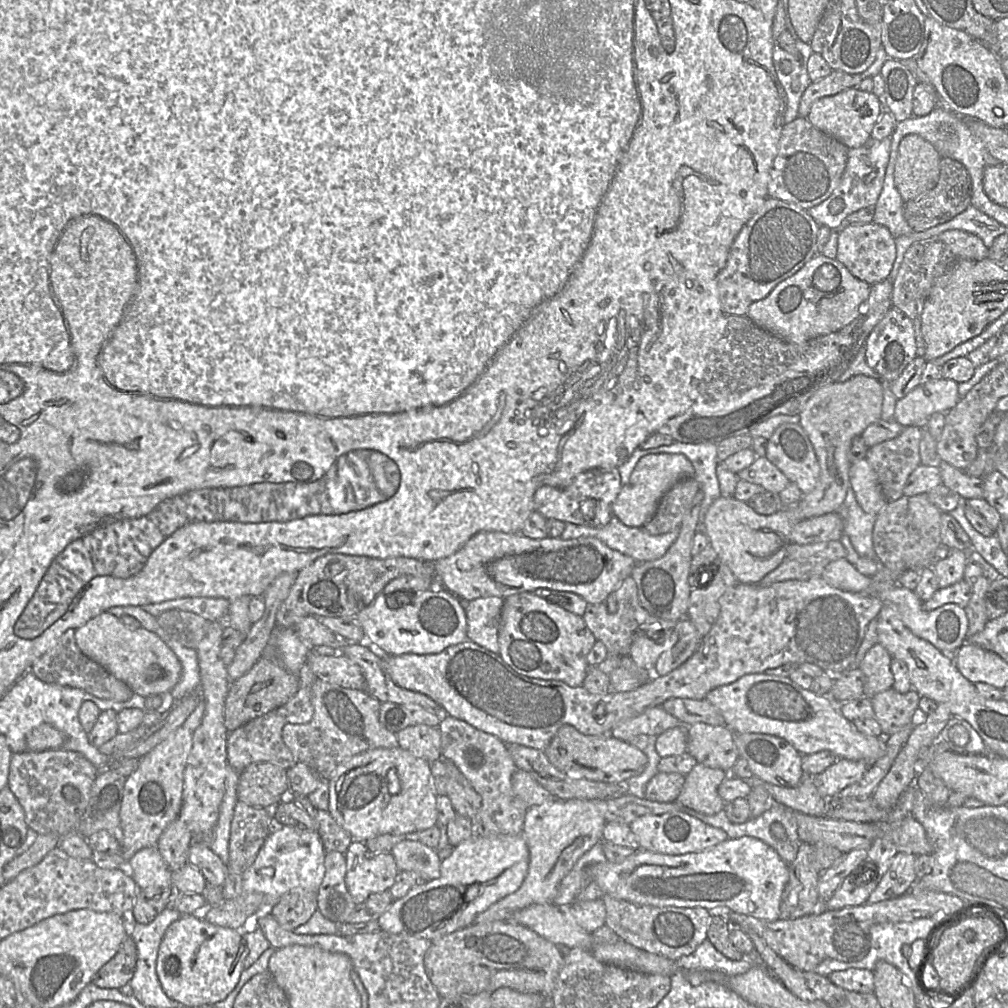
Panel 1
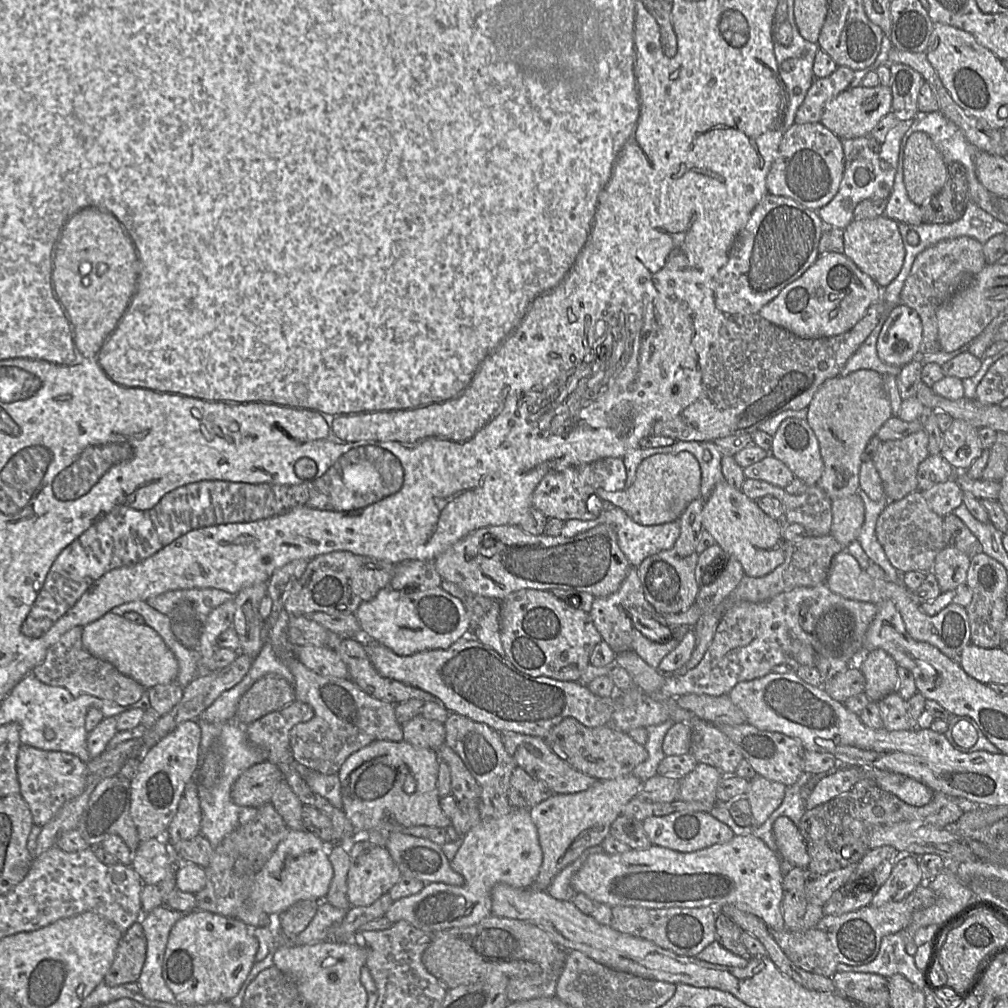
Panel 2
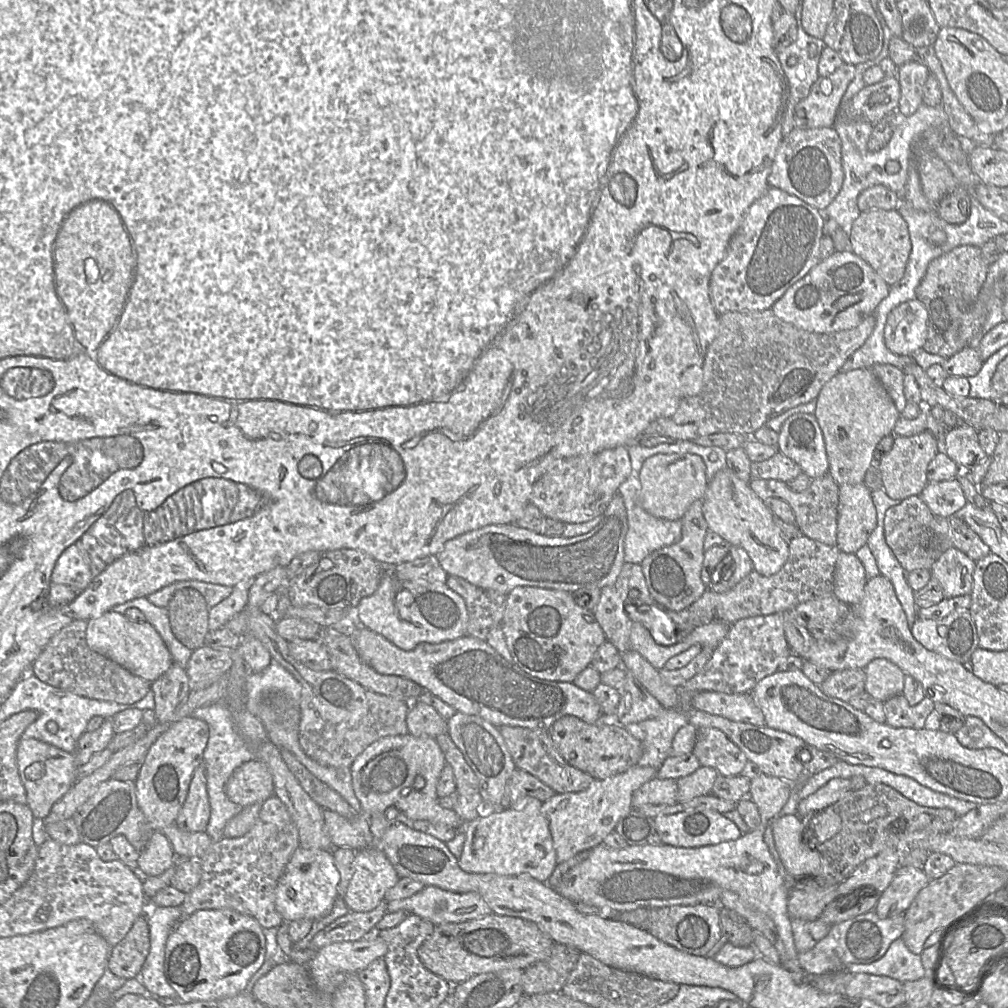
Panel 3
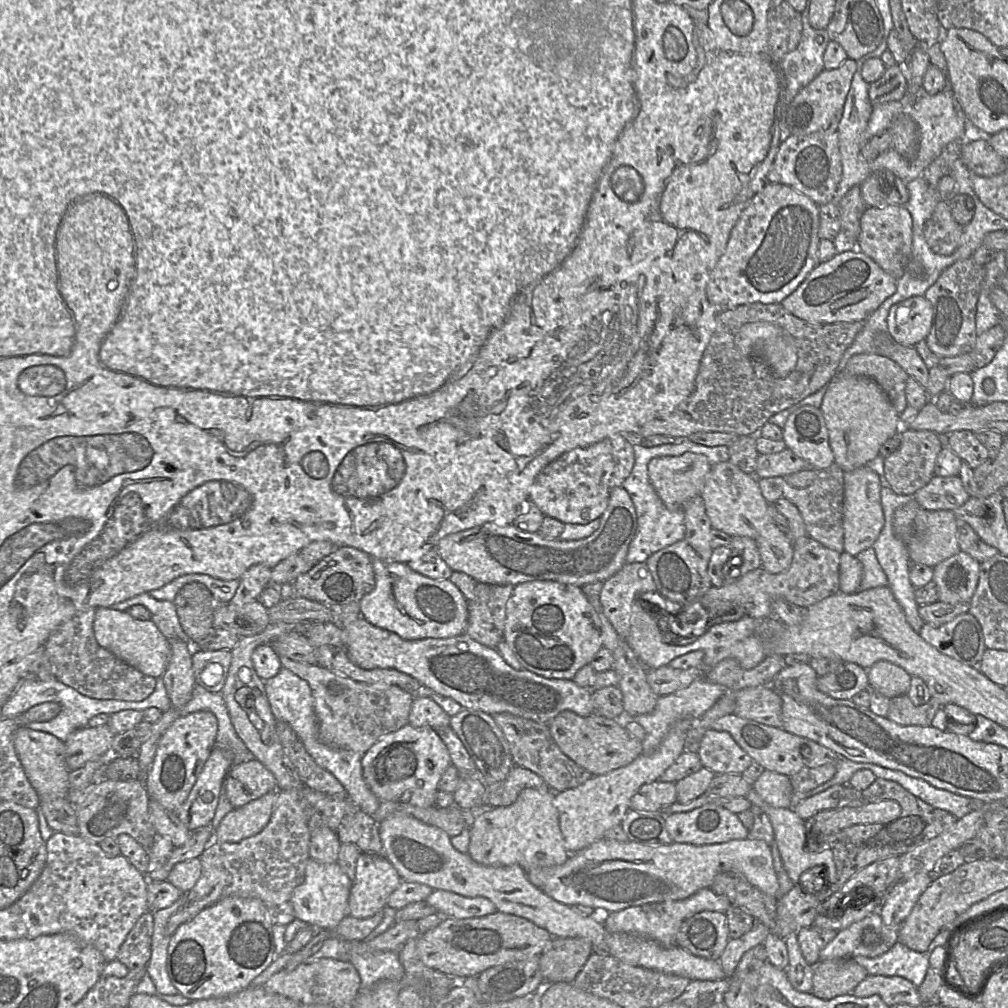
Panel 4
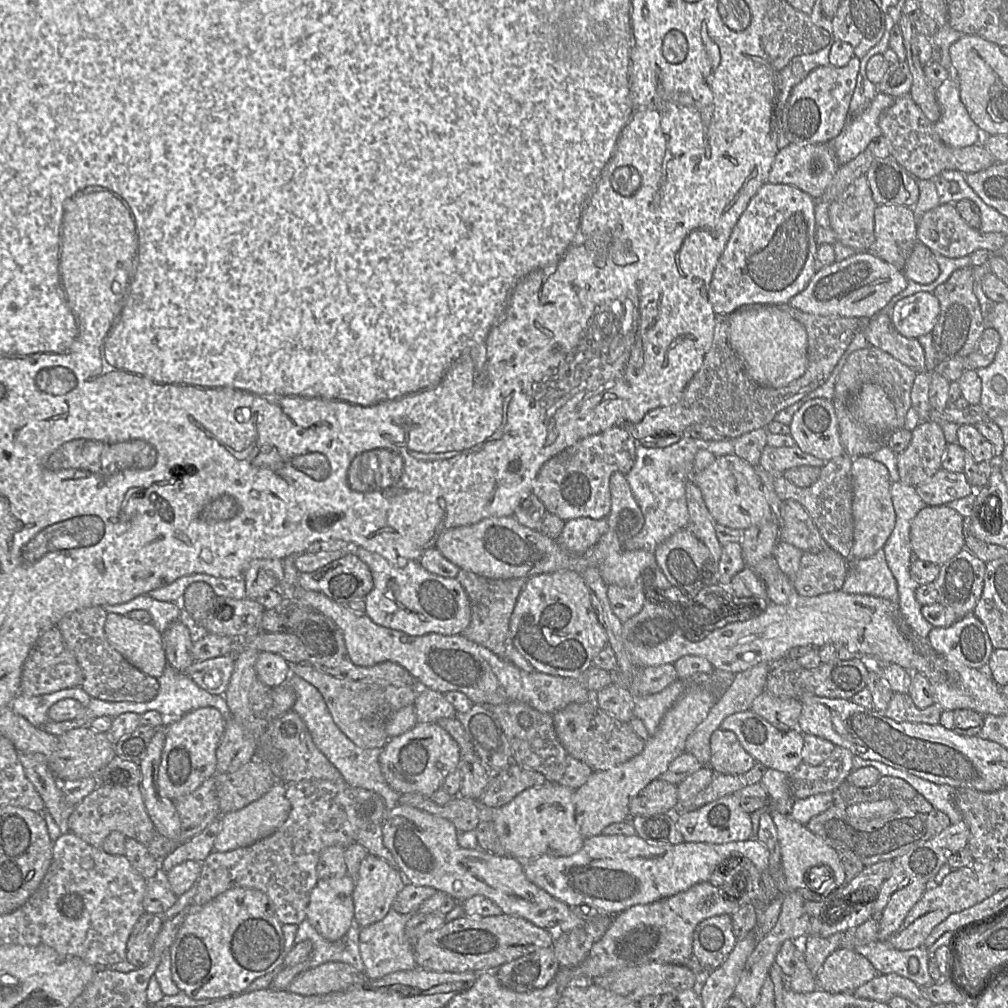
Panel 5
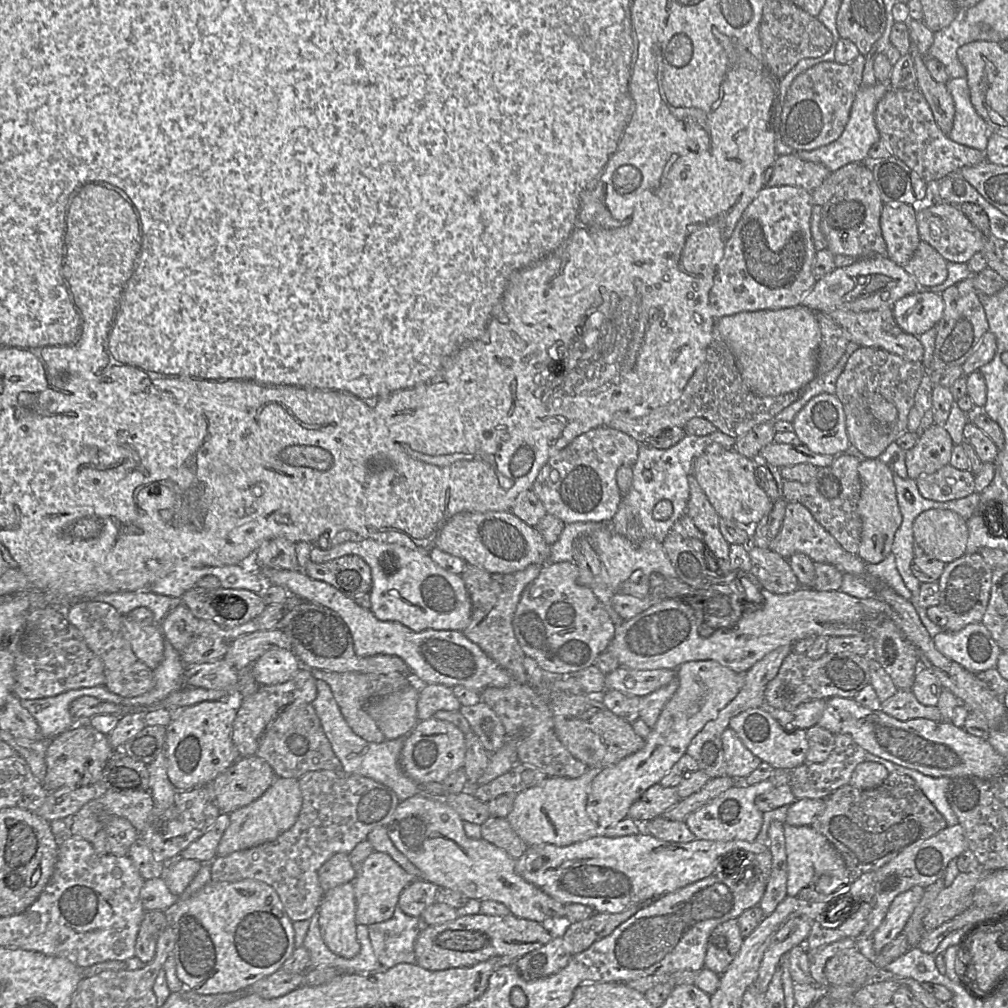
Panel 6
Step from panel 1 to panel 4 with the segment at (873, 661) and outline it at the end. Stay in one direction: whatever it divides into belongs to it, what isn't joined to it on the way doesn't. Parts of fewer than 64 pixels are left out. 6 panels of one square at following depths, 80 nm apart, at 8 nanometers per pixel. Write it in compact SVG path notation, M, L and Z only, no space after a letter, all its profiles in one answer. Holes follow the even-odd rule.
M878 661L867 669L869 687L887 698L906 694L911 675L902 667L887 661Z

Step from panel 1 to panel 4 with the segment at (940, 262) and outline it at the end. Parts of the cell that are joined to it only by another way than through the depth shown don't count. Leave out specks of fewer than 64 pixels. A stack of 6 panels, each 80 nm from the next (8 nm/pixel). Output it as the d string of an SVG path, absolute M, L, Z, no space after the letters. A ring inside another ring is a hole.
M972 258L961 259L946 268L924 296L933 306L933 322L926 337L929 349L936 355L954 357L973 350L977 333L976 304L984 279L984 266Z

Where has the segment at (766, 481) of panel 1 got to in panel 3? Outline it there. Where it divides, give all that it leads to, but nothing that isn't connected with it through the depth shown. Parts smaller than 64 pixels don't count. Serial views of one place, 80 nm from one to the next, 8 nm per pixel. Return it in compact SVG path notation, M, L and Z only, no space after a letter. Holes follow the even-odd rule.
M777 452L770 459L751 463L752 479L773 479L788 483L802 473L798 464Z

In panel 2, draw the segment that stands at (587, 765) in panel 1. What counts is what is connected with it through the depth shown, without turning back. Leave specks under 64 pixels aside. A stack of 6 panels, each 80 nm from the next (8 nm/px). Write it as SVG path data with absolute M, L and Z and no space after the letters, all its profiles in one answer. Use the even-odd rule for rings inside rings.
M567 717L554 726L546 742L563 761L597 780L609 780L628 775L648 758L645 747L635 742L628 733L615 729L611 724L589 728L572 717Z

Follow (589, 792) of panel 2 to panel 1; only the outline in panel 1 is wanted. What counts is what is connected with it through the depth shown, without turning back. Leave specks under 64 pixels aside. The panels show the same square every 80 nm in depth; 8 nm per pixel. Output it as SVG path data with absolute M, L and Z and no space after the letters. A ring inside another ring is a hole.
M553 799L527 808L521 835L529 849L529 868L522 885L513 893L492 904L480 913L473 924L510 920L518 910L533 904L554 903L562 879L578 859L597 842L607 821L606 800Z

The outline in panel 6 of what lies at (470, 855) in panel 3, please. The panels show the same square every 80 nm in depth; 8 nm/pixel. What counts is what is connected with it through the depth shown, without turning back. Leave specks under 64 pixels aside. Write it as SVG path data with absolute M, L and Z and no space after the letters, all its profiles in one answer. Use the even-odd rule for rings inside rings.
M591 767L578 778L547 777L542 783L521 791L507 821L529 847L542 844L565 847L603 835L586 810L589 787L601 770Z

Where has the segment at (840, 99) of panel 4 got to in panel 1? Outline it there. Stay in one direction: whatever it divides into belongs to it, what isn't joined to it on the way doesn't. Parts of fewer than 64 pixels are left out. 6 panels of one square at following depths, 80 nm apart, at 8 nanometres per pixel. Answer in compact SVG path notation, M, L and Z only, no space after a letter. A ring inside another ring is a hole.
M840 70L832 72L818 81L810 83L804 91L799 105L799 117L807 118L812 104L818 99L838 94L853 86L853 74Z

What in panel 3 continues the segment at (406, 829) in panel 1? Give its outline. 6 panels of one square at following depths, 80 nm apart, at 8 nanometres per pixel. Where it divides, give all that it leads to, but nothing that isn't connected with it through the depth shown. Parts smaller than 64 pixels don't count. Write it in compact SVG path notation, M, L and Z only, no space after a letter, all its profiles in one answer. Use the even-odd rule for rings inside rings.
M407 733L401 736L383 737L373 742L356 757L350 766L352 786L360 802L361 813L370 817L385 812L389 807L395 807L412 820L442 823L456 830L463 830L466 823L454 809L445 809L439 804L437 785L445 765L445 756L436 738L415 737Z

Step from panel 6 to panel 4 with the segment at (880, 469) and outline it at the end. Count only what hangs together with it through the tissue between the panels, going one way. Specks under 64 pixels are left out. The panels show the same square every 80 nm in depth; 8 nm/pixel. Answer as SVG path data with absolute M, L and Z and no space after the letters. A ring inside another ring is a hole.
M867 465L844 475L843 529L844 552L857 556L871 548L881 533L885 518L881 503L882 482L880 476Z

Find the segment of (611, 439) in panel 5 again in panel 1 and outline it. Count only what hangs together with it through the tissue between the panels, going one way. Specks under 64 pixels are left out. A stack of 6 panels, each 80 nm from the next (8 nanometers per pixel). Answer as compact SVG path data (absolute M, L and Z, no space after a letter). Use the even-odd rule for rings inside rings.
M595 468L579 474L565 488L541 486L534 494L534 508L547 520L555 519L577 526L602 527L607 525L614 516L612 505L621 488L622 484L617 468ZM587 500L595 501L593 519L585 517L581 512L582 503Z

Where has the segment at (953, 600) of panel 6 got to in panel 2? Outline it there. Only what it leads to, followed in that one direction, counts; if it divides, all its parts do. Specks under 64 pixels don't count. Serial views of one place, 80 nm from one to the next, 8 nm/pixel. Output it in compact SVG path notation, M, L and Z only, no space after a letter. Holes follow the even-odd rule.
M945 546L940 551L935 558L932 573L941 592L954 590L966 583L970 559L971 557L954 547Z

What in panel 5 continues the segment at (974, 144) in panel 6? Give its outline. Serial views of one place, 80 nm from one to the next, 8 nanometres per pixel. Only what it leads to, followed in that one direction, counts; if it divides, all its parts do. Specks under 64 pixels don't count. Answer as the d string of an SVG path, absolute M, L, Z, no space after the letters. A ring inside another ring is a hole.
M948 78L946 79L942 85L936 88L936 97L938 104L940 106L941 115L940 118L933 123L933 128L938 137L948 146L951 147L966 147L970 146L976 143L983 143L984 144L984 138L987 137L987 135L992 135L989 133L985 133L979 126L972 120L970 117L967 108L963 104L961 98L960 98L960 87L959 83L956 80L956 78Z

